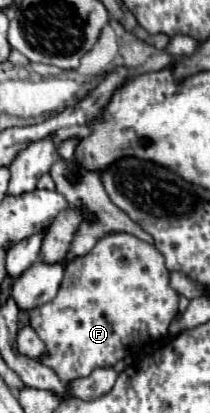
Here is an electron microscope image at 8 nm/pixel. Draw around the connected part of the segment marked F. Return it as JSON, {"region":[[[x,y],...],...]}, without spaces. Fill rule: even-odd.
{"region":[[[109,233],[101,237],[89,253],[67,261],[59,293],[53,301],[31,309],[29,323],[47,349],[41,363],[55,369],[55,373],[69,383],[89,377],[99,367],[113,367],[125,355],[163,339],[177,315],[177,303],[179,293],[169,285],[169,271],[163,255],[153,245],[139,241],[129,233]]]}

